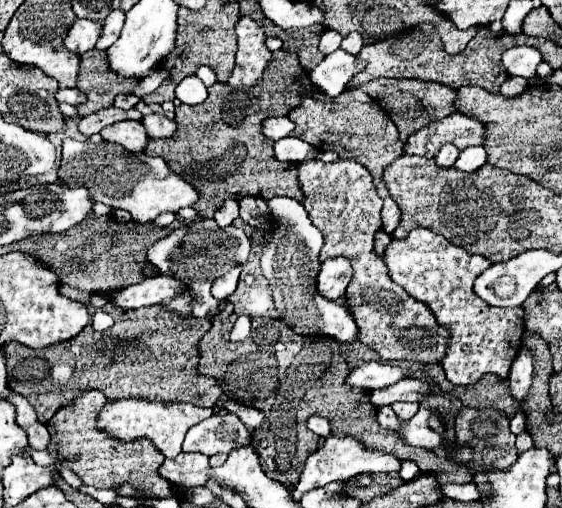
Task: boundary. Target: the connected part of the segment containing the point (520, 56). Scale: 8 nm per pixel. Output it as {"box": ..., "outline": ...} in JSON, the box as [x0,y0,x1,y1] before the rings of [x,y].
{"box":[502,45,542,79],"outline":[[[520,45],[512,47],[502,55],[502,63],[510,75],[520,75],[524,79],[536,77],[536,69],[542,63],[542,53],[534,47]]]}

